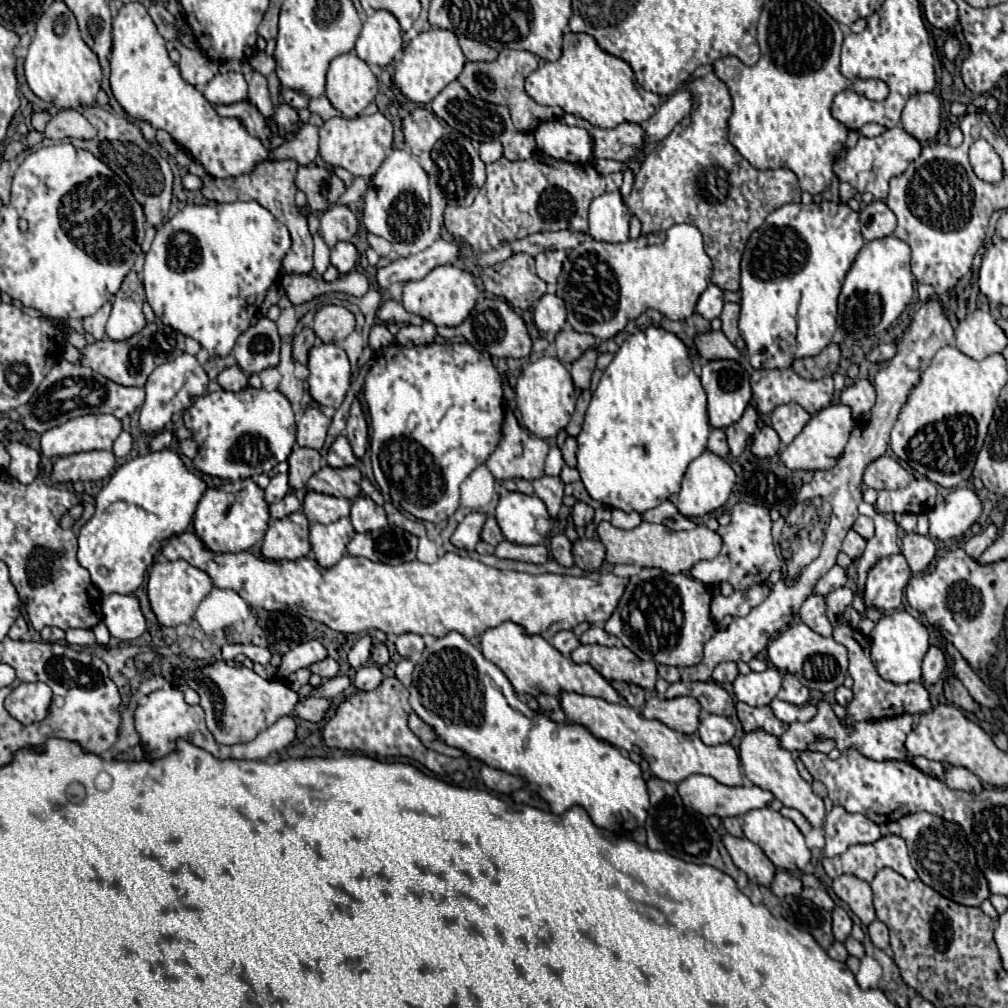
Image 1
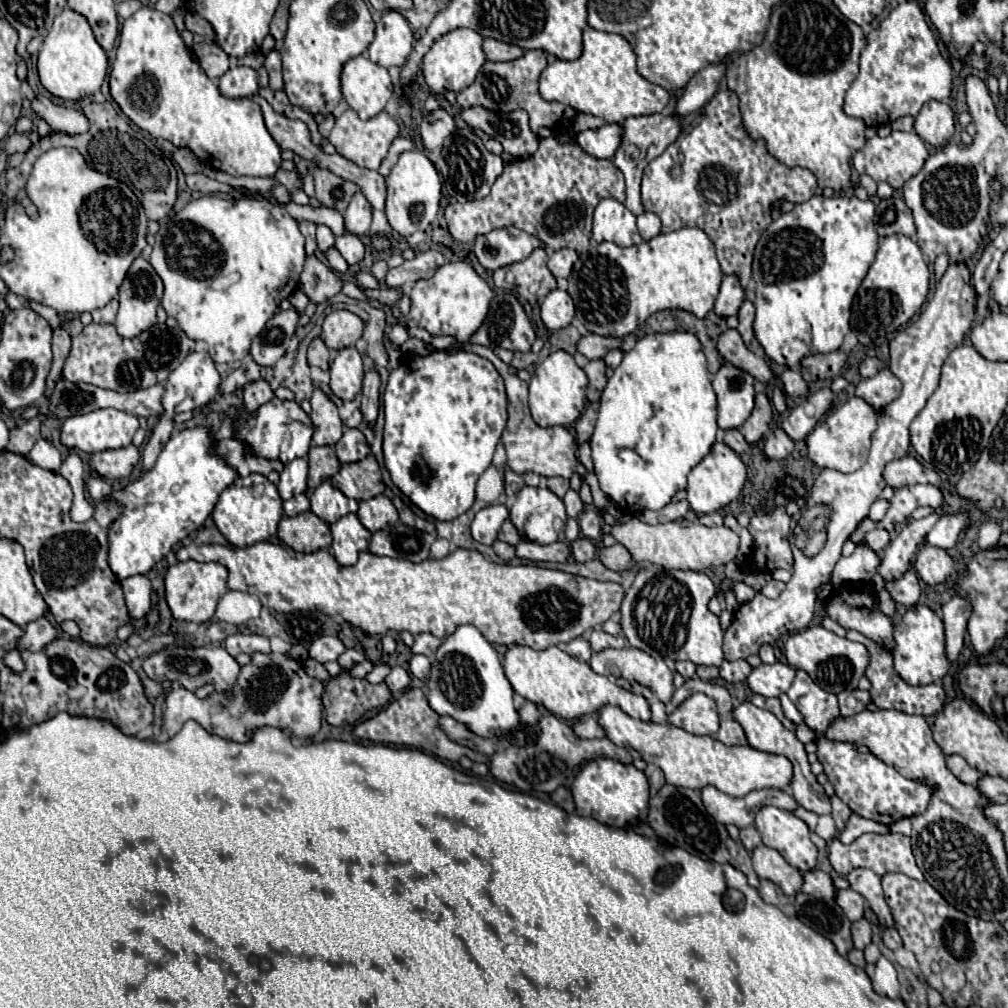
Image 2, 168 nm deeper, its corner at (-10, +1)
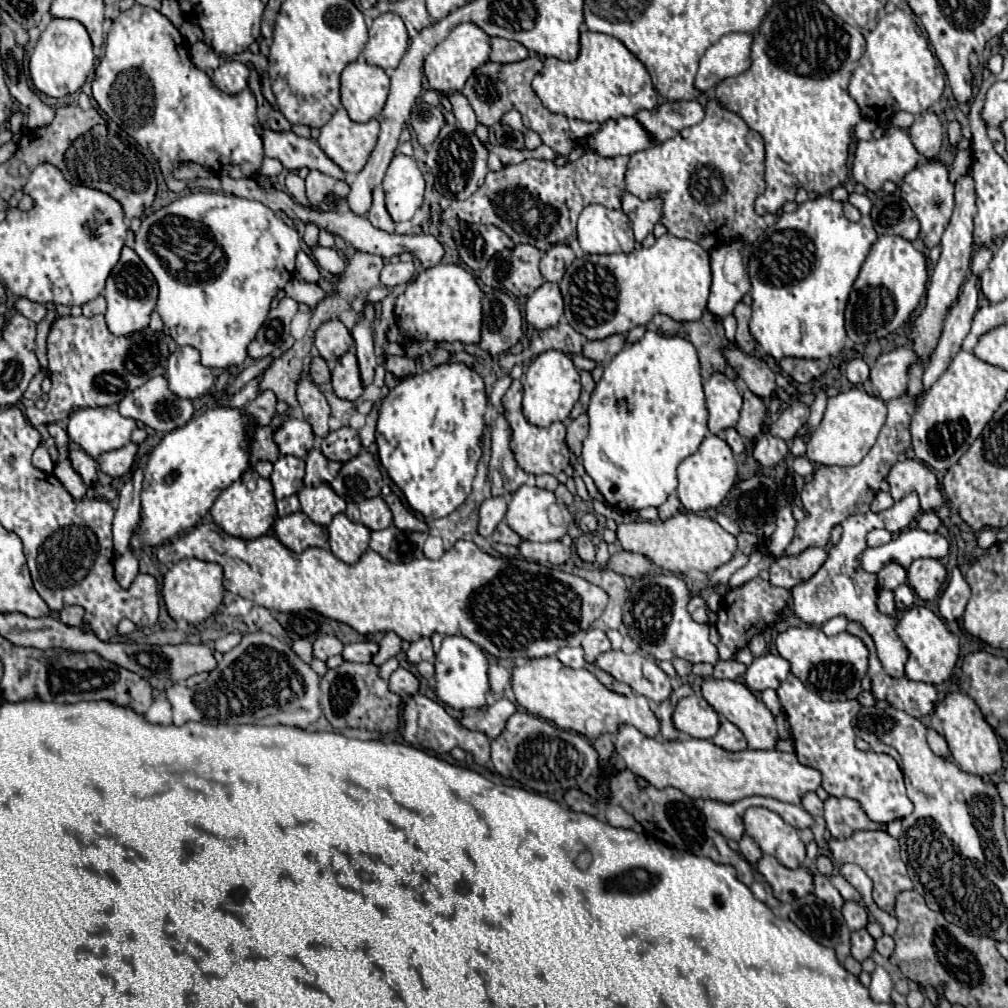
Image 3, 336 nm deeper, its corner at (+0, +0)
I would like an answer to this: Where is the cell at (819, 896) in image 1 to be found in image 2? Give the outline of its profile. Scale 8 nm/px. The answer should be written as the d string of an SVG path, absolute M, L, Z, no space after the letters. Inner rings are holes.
M853 889L839 891L839 893L837 893L837 903L839 903L839 907L845 911L845 915L847 915L847 919L849 919L851 923L855 923L855 921L859 921L859 919L863 917L865 899L863 899L857 891L853 891Z

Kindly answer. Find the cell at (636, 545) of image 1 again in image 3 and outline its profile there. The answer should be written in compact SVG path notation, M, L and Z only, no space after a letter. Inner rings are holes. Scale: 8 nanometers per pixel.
M675 514L673 518L661 521L659 518L655 522L638 521L619 524L617 530L617 540L621 542L623 550L637 552L647 556L655 566L671 570L675 574L683 574L689 568L701 570L705 574L715 572L719 566L727 564L737 550L737 540L729 532L725 532L719 524L715 524L711 518L703 518L697 514Z

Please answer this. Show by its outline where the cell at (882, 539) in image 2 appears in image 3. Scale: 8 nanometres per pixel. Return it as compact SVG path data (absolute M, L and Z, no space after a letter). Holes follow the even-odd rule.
M871 530L867 534L867 546L881 546L891 540L891 532L887 530Z

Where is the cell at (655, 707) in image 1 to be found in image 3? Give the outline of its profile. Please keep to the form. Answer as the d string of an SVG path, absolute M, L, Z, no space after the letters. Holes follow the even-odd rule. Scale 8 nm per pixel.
M701 696L681 698L673 712L673 726L693 738L713 738L719 728L717 712Z

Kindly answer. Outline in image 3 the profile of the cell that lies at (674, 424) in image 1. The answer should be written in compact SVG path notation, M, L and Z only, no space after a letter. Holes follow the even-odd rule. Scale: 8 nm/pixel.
M645 332L645 336L641 340L637 340L635 344L627 344L607 366L603 372L603 378L597 382L593 394L591 394L591 402L587 408L587 416L589 416L589 434L583 440L583 466L585 472L593 478L595 486L599 488L599 492L603 494L603 498L615 506L621 512L633 512L633 510L643 510L649 506L661 506L669 494L675 492L677 488L677 466L681 460L685 460L687 456L695 454L699 444L703 442L703 438L709 434L707 426L707 406L705 406L705 394L703 394L702 376L699 374L699 358L695 352L695 346L689 340L683 340L679 336L663 336L657 332Z

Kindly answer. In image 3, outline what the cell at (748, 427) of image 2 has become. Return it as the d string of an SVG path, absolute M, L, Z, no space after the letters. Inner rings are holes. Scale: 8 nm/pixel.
M745 390L743 392L743 408L741 408L741 418L737 422L737 432L743 438L755 438L761 432L765 420L765 404L759 396L753 392Z

